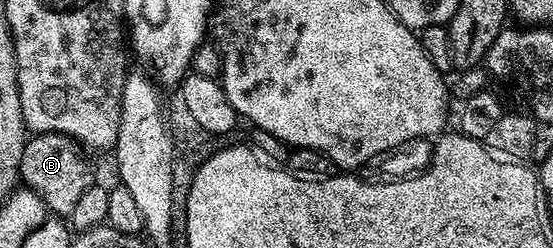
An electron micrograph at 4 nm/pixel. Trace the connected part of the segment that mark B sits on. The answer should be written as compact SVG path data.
M35 134L28 137L25 152L21 156L19 176L22 185L38 196L51 209L52 214L70 219L74 205L81 192L93 185L91 166L83 162L84 151L71 138L64 134Z

